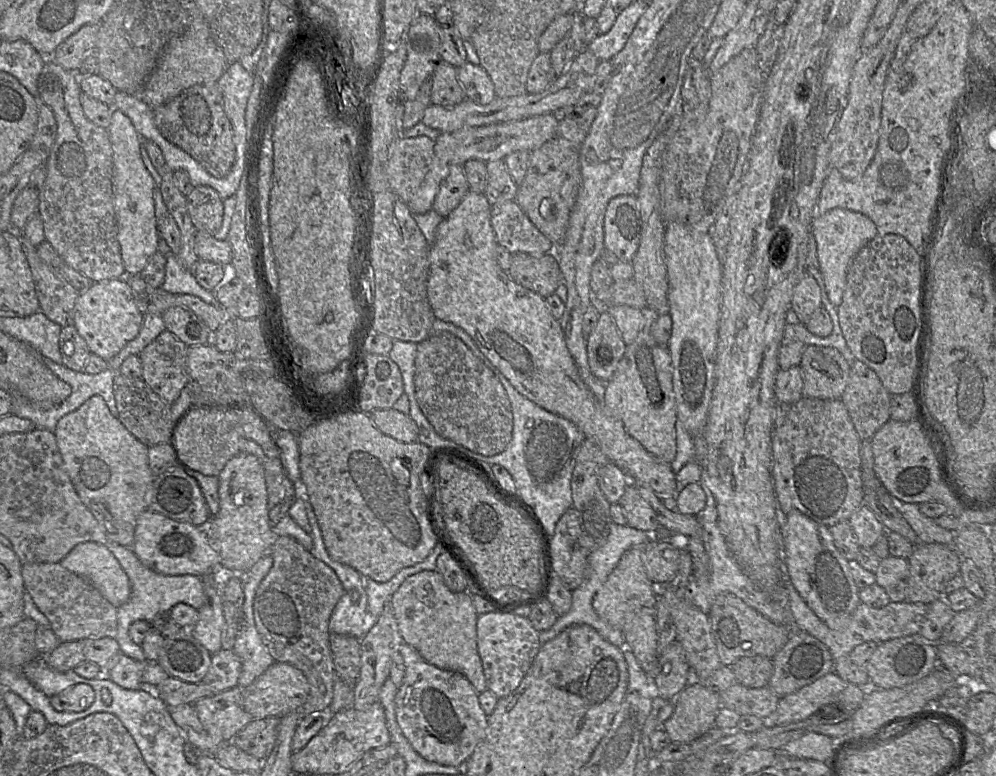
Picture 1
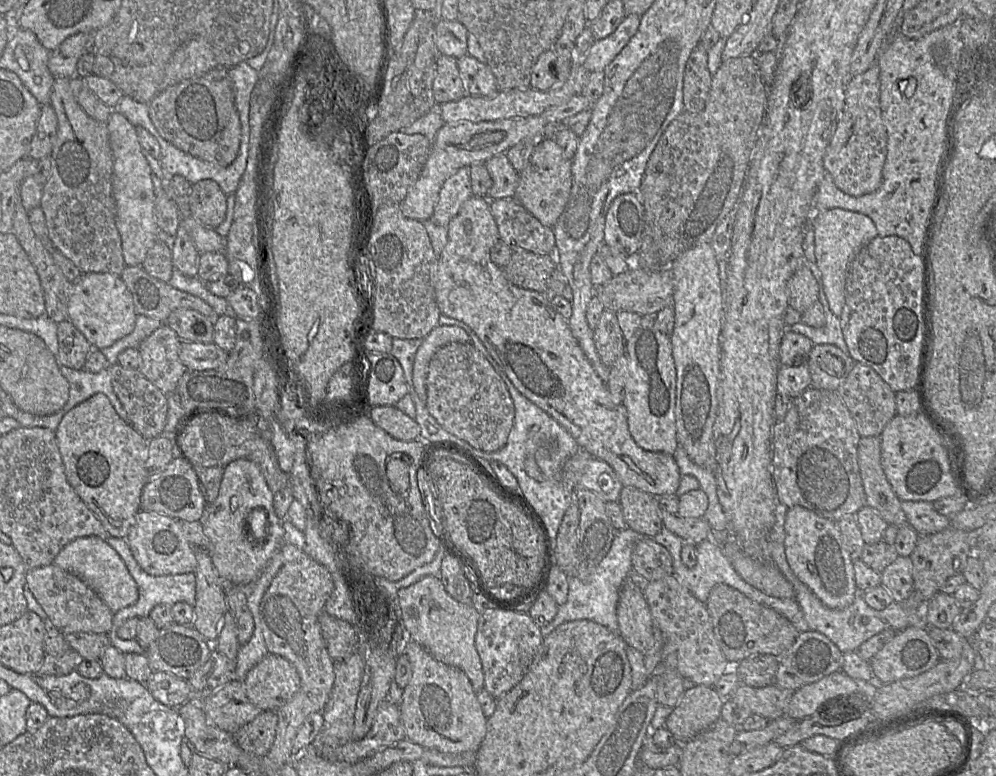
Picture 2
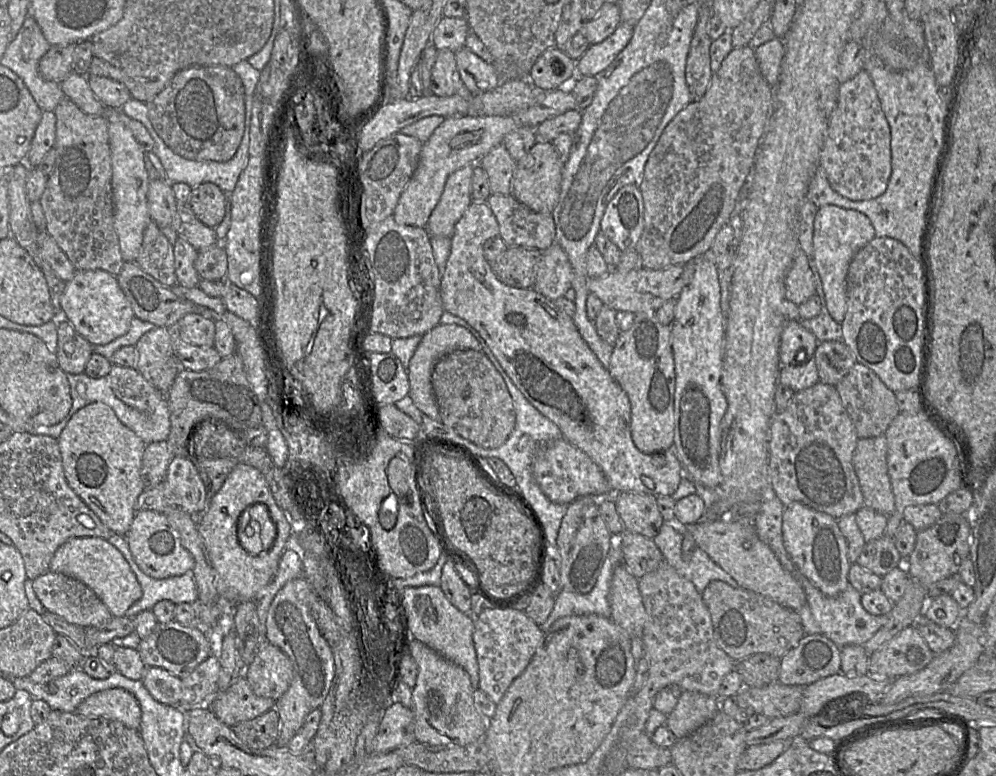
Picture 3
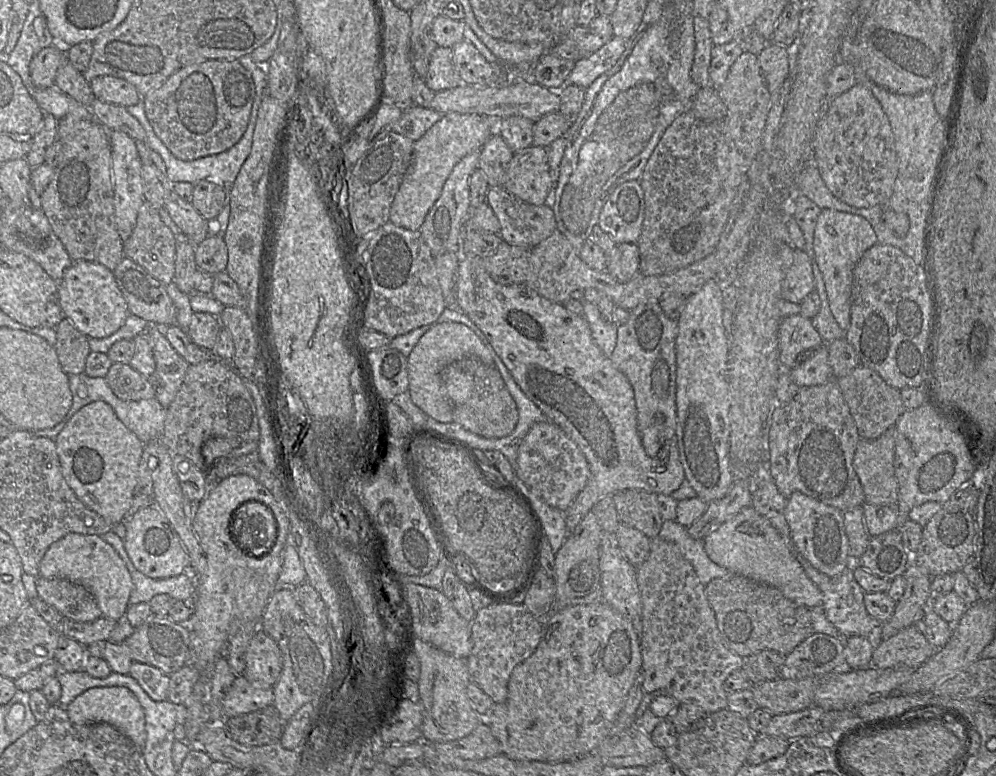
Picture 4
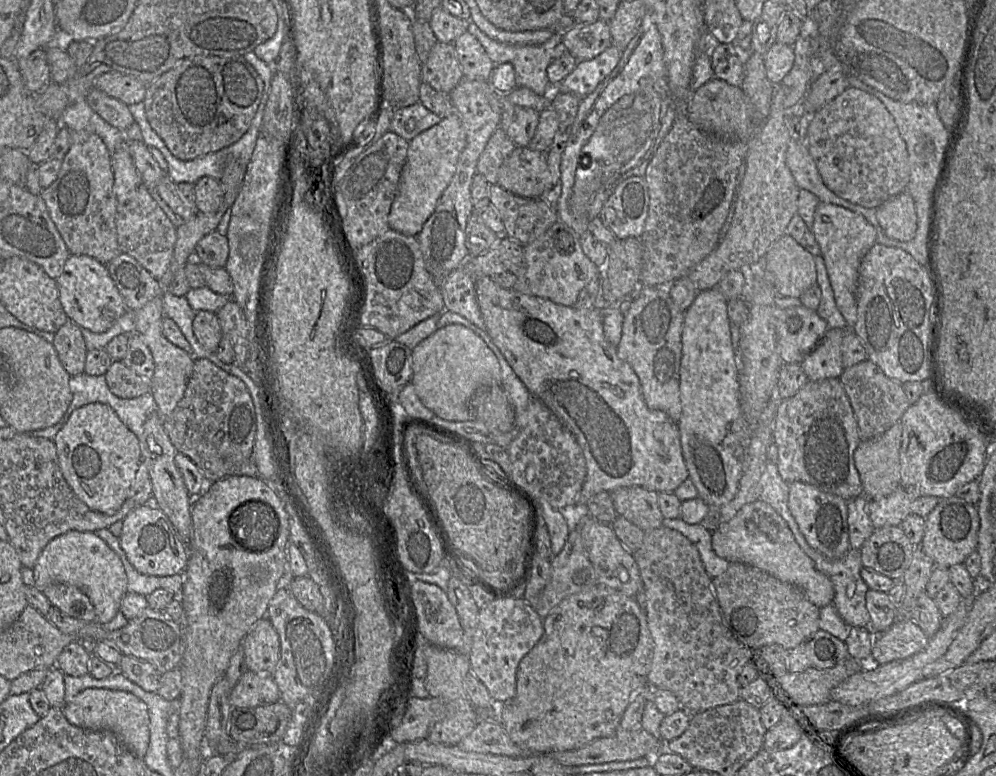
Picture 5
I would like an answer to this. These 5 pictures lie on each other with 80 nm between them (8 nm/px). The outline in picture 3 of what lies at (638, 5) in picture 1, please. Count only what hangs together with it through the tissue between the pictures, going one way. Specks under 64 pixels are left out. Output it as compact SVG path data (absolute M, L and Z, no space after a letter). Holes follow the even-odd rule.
M620 23L604 41L590 45L576 61L577 76L596 76L609 67L633 36L633 25Z

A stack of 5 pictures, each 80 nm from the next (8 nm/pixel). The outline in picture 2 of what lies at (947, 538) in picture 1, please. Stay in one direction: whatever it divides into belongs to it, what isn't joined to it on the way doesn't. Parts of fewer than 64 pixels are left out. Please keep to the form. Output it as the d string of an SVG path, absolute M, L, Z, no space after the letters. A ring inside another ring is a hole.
M902 500L900 505L908 524L919 535L937 533L951 526L950 518L939 514L932 502Z

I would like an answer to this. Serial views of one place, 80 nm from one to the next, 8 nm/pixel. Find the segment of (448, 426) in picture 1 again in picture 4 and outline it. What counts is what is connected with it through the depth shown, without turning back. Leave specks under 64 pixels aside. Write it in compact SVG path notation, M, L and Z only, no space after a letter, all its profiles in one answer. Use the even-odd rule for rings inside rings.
M465 356L445 367L441 378L453 402L453 422L484 438L503 438L518 422L516 404L495 365L487 365L476 356Z

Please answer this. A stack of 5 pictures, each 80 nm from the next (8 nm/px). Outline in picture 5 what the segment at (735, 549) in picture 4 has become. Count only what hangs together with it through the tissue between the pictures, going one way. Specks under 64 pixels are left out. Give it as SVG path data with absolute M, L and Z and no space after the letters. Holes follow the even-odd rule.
M760 499L747 503L727 522L712 532L712 548L729 562L742 562L757 567L782 582L800 588L806 598L821 608L833 601L834 588L830 579L814 565L795 541L783 518Z

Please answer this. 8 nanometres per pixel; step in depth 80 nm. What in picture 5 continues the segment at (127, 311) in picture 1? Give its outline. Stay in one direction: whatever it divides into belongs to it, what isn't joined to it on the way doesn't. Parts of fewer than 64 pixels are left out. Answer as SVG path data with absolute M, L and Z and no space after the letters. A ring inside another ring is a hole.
M69 255L66 260L62 273L55 279L58 287L58 295L63 310L68 319L93 333L103 333L108 330L116 320L128 310L118 292L113 280L111 279L106 265L87 255Z

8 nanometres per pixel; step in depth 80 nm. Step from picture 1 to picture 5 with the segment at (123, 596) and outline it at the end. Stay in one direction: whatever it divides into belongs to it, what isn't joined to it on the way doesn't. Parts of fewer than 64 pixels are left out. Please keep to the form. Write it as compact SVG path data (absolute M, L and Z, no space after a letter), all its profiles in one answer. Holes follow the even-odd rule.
M68 531L51 540L39 555L33 568L35 586L44 591L52 584L69 584L83 591L92 602L96 621L100 624L110 622L120 610L123 596L128 592L128 580L119 556L95 532Z

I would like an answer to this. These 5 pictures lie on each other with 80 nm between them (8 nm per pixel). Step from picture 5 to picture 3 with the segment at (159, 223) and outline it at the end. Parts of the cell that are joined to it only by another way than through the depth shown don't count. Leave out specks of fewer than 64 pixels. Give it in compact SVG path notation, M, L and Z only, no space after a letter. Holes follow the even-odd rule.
M153 220L143 232L142 245L134 262L161 284L167 287L178 285L174 269L173 245Z

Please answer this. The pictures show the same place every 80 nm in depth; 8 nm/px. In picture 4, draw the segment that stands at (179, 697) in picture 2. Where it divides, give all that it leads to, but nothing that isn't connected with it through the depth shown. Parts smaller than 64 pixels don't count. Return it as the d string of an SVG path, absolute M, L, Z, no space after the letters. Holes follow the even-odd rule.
M133 661L130 666L129 675L139 683L152 700L168 700L170 677L160 669Z

